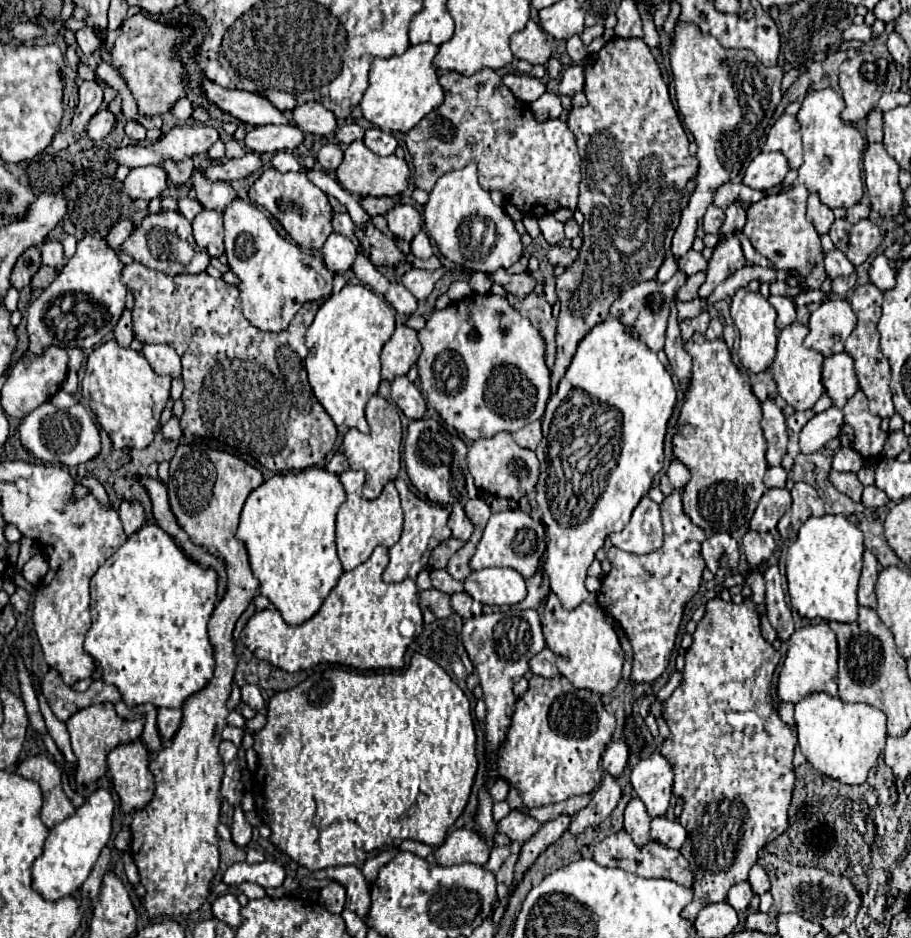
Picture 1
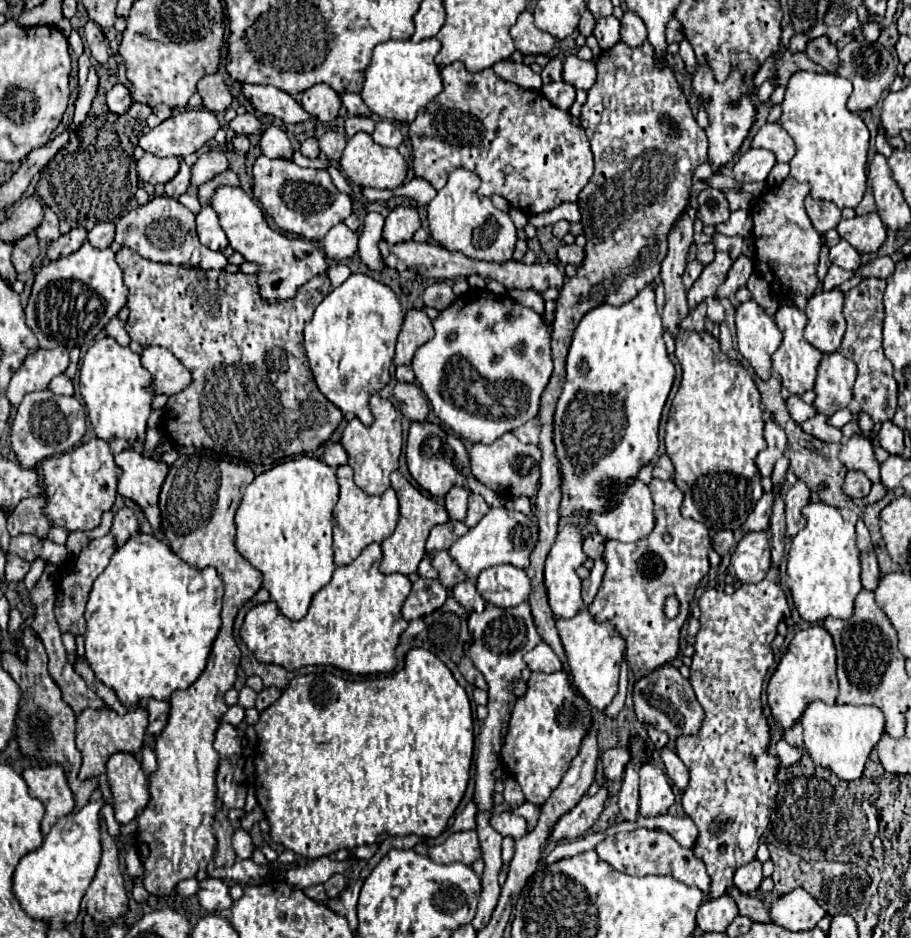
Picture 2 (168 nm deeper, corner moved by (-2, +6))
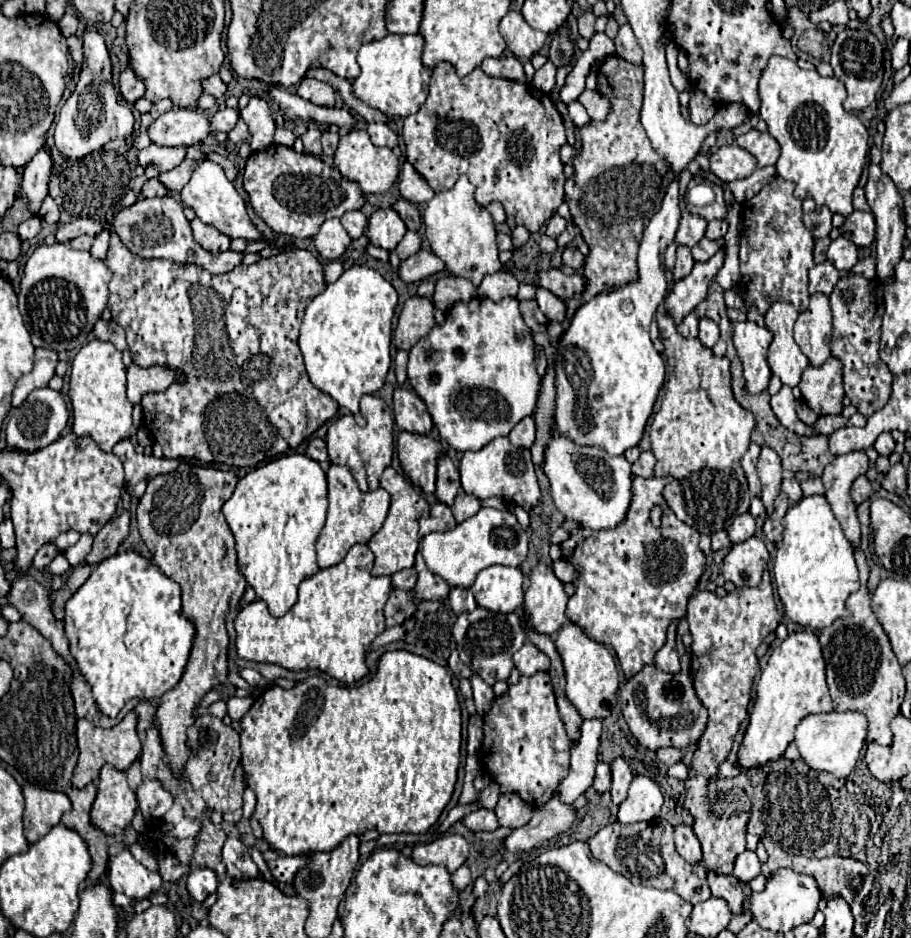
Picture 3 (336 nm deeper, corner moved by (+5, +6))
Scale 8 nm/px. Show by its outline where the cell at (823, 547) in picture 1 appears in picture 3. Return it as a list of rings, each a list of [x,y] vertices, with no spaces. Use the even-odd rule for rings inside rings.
[[[807,496],[783,518],[783,544],[777,550],[773,564],[777,592],[785,606],[785,614],[813,630],[823,630],[849,612],[845,600],[859,588],[859,572],[853,558],[853,548],[845,538],[841,524],[831,512],[825,496]]]

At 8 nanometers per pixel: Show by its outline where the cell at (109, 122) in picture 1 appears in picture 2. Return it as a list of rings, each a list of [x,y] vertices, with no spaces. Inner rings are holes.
[[[116,84],[108,94],[106,94],[106,106],[110,112],[114,112],[116,116],[122,116],[128,112],[132,104],[132,98],[130,98],[130,90],[122,84]]]

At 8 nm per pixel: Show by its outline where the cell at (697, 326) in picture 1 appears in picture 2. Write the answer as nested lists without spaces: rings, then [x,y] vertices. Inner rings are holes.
[[[700,302],[694,308],[690,308],[688,316],[680,322],[680,326],[700,332],[700,330],[704,330],[704,320],[706,320],[706,302]]]

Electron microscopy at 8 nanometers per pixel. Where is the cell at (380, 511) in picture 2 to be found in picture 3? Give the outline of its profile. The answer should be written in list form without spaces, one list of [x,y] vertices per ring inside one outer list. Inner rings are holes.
[[[331,464],[329,472],[327,472],[327,482],[329,482],[327,522],[315,542],[319,568],[329,568],[329,566],[339,564],[353,544],[357,544],[357,542],[365,544],[381,528],[381,524],[385,522],[387,512],[389,512],[389,494],[383,488],[363,494],[357,488],[357,480],[345,466]]]

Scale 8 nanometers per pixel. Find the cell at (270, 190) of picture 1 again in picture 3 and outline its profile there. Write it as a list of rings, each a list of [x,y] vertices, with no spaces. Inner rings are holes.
[[[271,144],[247,158],[243,186],[253,210],[263,222],[273,232],[293,238],[311,238],[327,218],[341,218],[345,212],[359,210],[367,202],[361,188],[341,176],[335,166],[325,164],[319,156],[299,154],[281,144]]]

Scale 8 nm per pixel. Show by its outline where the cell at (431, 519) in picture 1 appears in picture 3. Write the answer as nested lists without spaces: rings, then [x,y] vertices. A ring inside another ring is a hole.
[[[391,466],[385,468],[385,472],[381,474],[381,488],[385,488],[391,494],[391,514],[395,512],[395,518],[387,518],[385,524],[379,530],[379,540],[375,544],[371,544],[369,540],[369,548],[377,554],[375,564],[373,564],[373,576],[391,576],[403,568],[411,568],[413,560],[415,560],[415,552],[419,546],[419,518],[429,514],[429,504],[427,500],[413,488],[413,484],[399,476]]]

